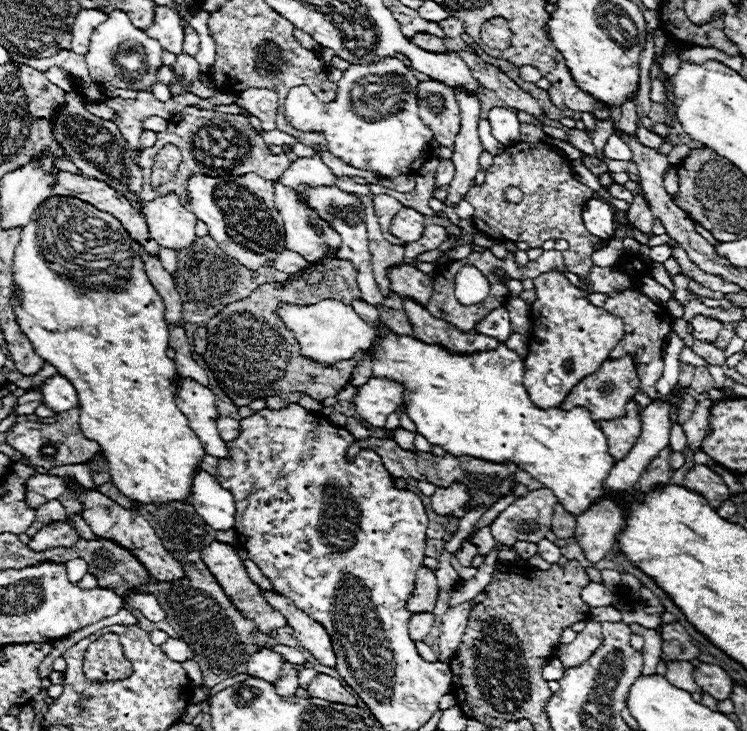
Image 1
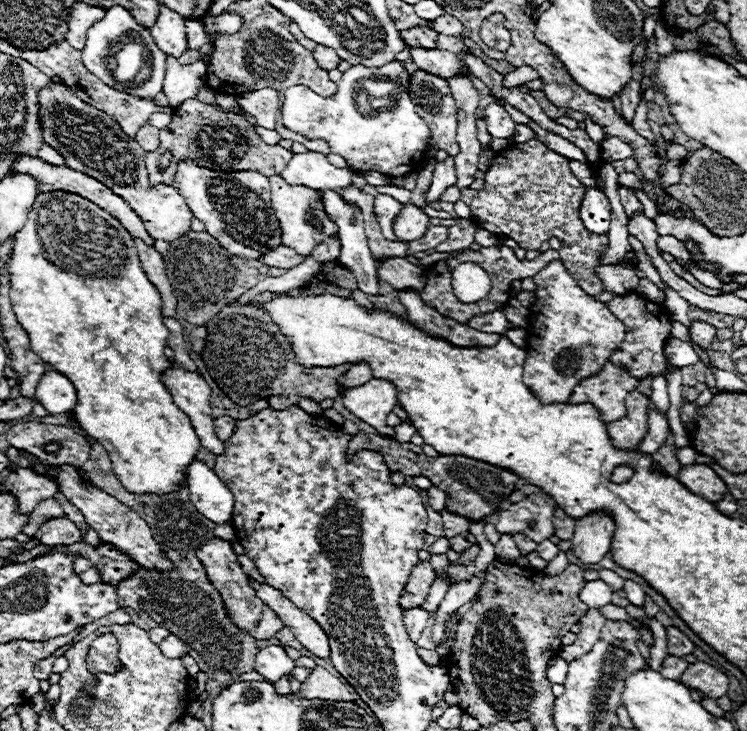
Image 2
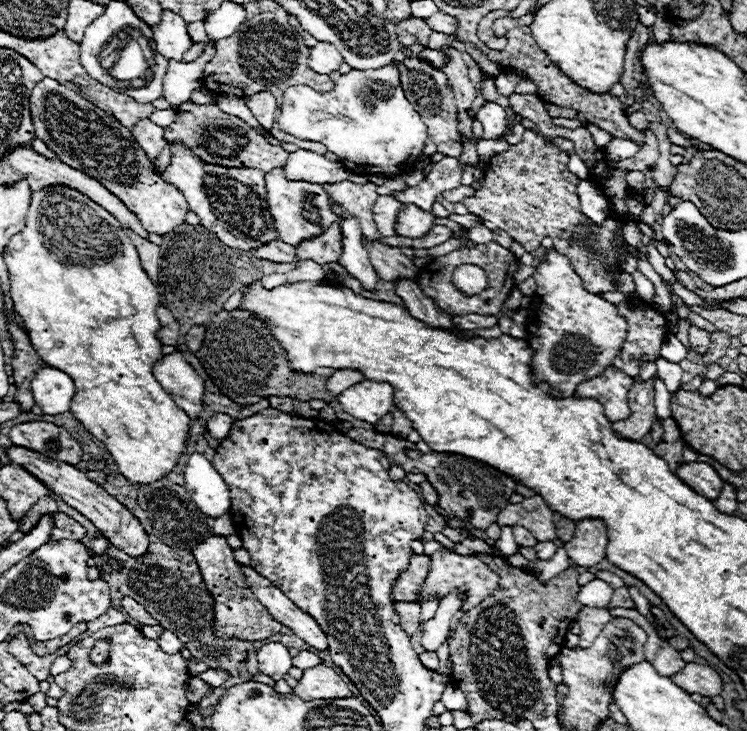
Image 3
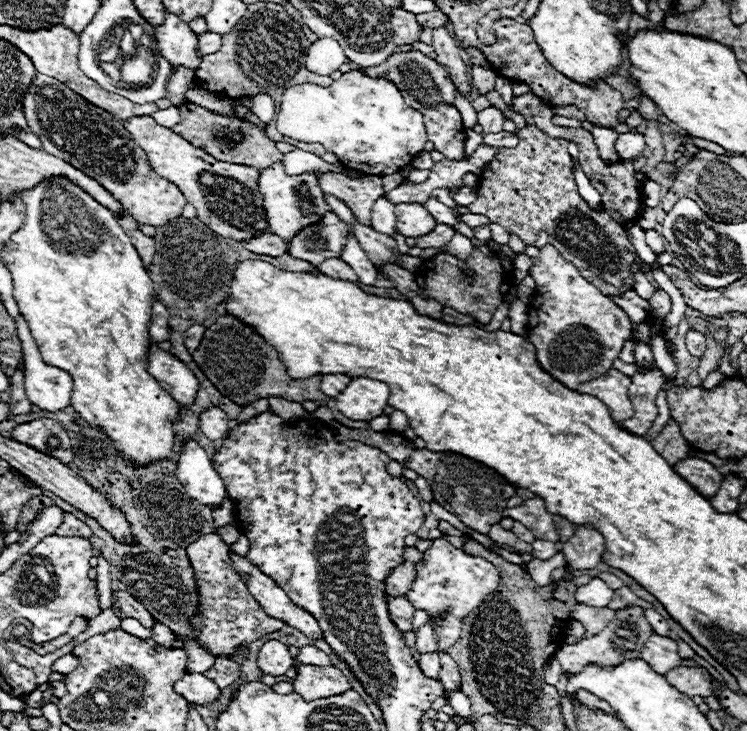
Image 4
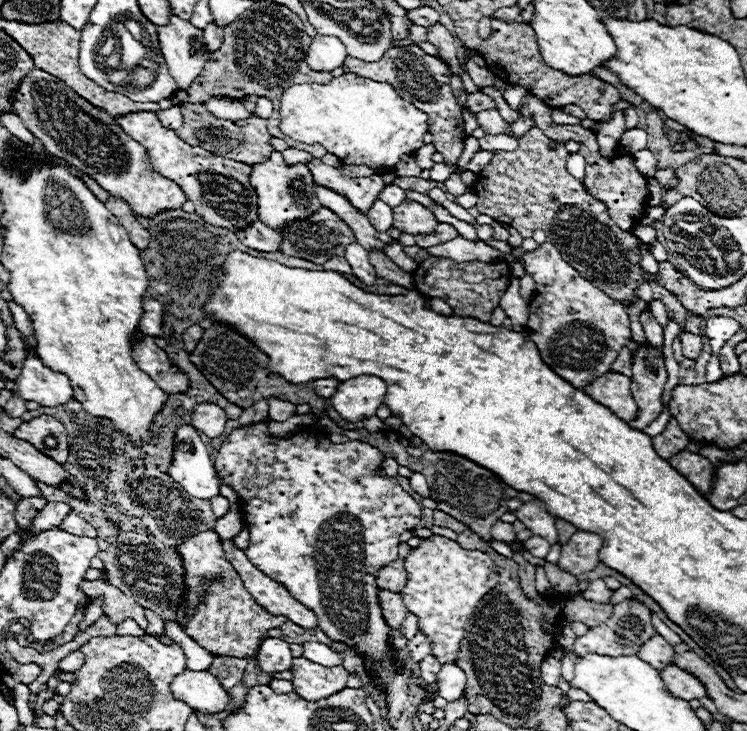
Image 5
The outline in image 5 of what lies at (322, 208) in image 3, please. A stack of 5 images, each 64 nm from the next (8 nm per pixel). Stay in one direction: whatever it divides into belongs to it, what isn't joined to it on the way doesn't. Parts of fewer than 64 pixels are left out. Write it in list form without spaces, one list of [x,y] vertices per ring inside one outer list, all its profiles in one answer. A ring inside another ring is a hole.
[[[274,150],[266,162],[252,164],[252,172],[250,172],[248,180],[250,180],[250,186],[258,194],[258,216],[260,216],[260,220],[266,222],[266,226],[270,226],[274,230],[280,230],[286,222],[306,218],[308,214],[318,210],[318,206],[320,206],[316,200],[316,194],[312,190],[314,180],[312,180],[310,170],[304,164],[288,166],[278,150]]]

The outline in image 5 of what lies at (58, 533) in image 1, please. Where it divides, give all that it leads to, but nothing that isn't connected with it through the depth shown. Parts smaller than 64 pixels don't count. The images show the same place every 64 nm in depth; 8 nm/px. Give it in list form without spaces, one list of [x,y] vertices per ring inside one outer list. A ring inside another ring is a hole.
[[[74,512],[64,518],[64,522],[60,524],[60,530],[70,530],[70,534],[90,534],[90,538],[96,538],[96,530]]]

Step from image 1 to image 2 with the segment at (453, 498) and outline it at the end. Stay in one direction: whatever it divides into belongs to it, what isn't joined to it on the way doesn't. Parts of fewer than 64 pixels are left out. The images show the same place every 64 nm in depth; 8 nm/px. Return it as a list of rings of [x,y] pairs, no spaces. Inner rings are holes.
[[[432,486],[432,488],[428,490],[428,502],[430,502],[430,506],[432,506],[436,512],[440,512],[440,510],[444,510],[446,494],[444,494],[442,490],[438,490],[436,486]]]

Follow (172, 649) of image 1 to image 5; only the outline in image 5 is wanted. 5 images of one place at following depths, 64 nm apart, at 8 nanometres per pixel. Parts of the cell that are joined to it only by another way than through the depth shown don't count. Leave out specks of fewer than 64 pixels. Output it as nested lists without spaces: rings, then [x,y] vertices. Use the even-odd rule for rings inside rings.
[[[144,608],[144,612],[146,612],[146,620],[148,620],[146,632],[154,634],[154,636],[162,636],[164,634],[164,622],[162,622],[162,618],[156,616],[150,608]]]

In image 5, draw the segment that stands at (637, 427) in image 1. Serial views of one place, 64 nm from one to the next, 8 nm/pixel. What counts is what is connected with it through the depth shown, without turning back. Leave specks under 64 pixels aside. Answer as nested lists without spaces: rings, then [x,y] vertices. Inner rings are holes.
[[[646,342],[632,350],[632,384],[630,390],[634,400],[638,402],[638,418],[630,422],[630,426],[638,426],[644,430],[654,418],[662,412],[662,392],[668,380],[664,356],[658,348]]]

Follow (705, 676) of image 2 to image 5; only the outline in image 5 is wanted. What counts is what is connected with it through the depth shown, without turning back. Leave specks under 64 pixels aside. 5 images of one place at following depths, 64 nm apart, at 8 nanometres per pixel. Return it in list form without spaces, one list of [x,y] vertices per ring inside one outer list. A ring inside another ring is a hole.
[[[666,666],[664,670],[660,670],[662,680],[666,682],[666,688],[670,690],[670,694],[674,694],[676,698],[682,700],[694,700],[694,698],[702,698],[706,696],[704,686],[698,682],[698,678],[694,678],[692,674],[676,668],[676,666]]]

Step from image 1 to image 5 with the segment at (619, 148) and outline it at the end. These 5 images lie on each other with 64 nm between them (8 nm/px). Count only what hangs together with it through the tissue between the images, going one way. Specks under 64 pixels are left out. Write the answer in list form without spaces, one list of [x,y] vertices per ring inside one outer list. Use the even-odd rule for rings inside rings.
[[[634,128],[634,130],[630,130],[630,134],[622,134],[620,150],[624,154],[632,156],[634,152],[638,152],[642,148],[646,148],[646,132],[642,128]]]

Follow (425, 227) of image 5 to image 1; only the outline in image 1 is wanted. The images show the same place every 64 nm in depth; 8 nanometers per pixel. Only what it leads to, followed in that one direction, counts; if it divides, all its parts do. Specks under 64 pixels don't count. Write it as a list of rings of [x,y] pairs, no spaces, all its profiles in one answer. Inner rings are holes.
[[[402,208],[396,216],[394,222],[390,224],[390,232],[400,238],[404,244],[414,242],[422,236],[424,232],[424,214],[416,212],[414,208]]]

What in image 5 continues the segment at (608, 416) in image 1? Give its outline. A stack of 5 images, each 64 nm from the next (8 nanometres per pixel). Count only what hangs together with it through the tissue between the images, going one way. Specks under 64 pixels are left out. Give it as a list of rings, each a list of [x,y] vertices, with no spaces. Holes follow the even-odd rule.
[[[610,372],[610,374],[604,374],[602,378],[594,380],[590,386],[586,386],[582,390],[586,390],[586,394],[590,394],[598,404],[614,410],[614,414],[618,414],[618,418],[622,418],[622,420],[630,422],[638,416],[638,406],[630,392],[628,376]]]

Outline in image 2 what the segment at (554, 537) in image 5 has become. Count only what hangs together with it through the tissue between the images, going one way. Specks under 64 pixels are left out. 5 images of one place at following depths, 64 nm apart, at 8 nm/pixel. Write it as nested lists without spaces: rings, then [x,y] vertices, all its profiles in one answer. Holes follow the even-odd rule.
[[[544,492],[530,494],[516,504],[508,504],[498,514],[494,526],[500,534],[522,532],[534,542],[542,542],[554,536],[554,524],[552,524],[554,510],[556,508],[550,496],[546,496]]]

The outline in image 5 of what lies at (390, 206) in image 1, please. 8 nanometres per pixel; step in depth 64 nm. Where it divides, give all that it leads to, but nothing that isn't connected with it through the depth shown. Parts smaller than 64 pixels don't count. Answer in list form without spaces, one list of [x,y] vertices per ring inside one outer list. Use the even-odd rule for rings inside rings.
[[[376,200],[372,204],[372,208],[368,210],[368,218],[370,218],[370,224],[376,230],[380,230],[380,232],[386,232],[392,226],[392,222],[394,222],[392,208],[386,202],[382,202],[382,200]]]

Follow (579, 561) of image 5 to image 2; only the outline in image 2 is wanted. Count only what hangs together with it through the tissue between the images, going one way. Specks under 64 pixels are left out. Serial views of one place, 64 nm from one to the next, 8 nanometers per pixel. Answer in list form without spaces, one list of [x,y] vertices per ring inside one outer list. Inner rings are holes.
[[[588,514],[582,520],[576,520],[576,530],[572,536],[572,552],[582,564],[596,564],[600,562],[612,542],[614,534],[614,520],[604,514]]]

